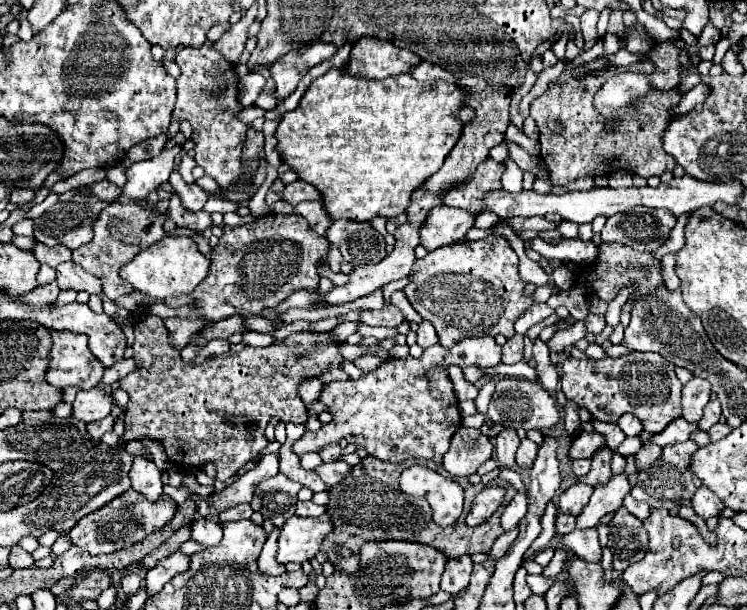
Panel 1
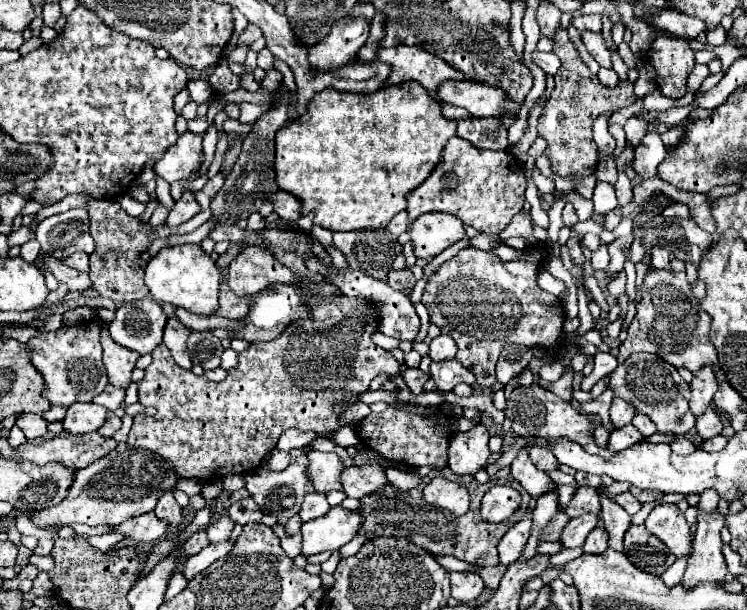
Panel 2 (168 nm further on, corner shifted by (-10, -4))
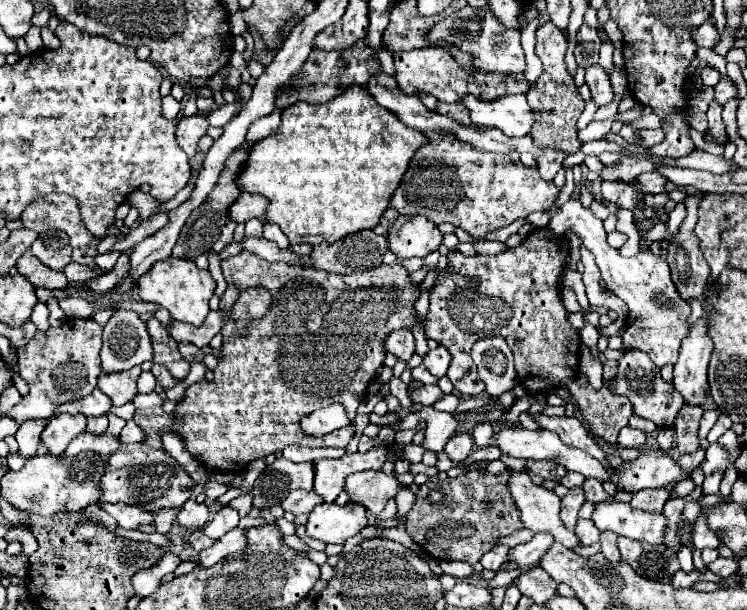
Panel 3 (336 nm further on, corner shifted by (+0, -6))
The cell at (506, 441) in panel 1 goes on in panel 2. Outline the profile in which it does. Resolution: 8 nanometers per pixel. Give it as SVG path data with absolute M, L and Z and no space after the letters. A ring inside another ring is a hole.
M522 448L516 456L516 460L512 462L512 476L526 488L526 492L532 498L540 498L546 490L554 490L554 482L548 478L548 474L538 470L532 464L532 460L528 456L528 448Z

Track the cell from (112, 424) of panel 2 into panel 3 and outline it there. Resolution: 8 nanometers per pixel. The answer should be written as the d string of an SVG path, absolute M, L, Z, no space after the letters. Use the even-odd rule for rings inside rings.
M106 416L88 418L88 426L86 426L86 430L88 430L88 432L102 434L102 432L106 432L106 428L108 428L108 418L106 418Z

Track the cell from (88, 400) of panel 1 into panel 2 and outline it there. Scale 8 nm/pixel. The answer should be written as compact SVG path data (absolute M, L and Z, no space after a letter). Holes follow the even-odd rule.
M76 402L68 408L64 418L64 430L70 434L88 434L98 430L106 422L108 408L94 402Z

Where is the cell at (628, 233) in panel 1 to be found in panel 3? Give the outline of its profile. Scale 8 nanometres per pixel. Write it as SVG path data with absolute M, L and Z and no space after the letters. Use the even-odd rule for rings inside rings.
M690 194L686 198L688 216L682 222L678 236L674 236L674 244L668 248L668 266L672 270L678 294L686 304L690 304L694 298L704 298L710 276L710 268L706 268L706 260L702 260L702 252L698 252L698 240L694 240L692 232L702 198L704 194Z

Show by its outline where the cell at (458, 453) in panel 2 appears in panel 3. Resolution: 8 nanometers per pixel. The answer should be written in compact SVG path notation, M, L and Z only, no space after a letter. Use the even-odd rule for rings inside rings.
M456 432L444 446L444 452L452 462L462 462L472 452L472 436L468 432Z

